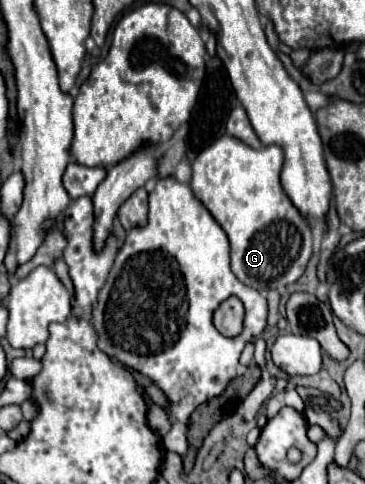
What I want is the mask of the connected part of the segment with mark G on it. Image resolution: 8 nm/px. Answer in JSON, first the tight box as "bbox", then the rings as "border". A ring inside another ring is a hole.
{"bbox":[191,135,313,289],"border":[[[223,135],[203,149],[193,161],[191,189],[193,195],[207,207],[213,219],[223,227],[231,241],[231,271],[237,279],[255,289],[283,289],[295,283],[313,255],[313,235],[307,219],[291,203],[281,187],[279,173],[283,167],[283,151],[277,145],[261,147],[259,151],[245,145],[243,141]]]}

